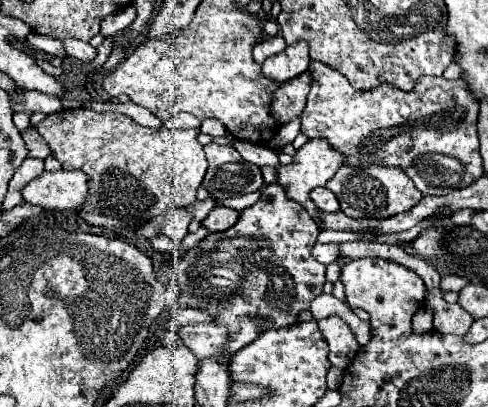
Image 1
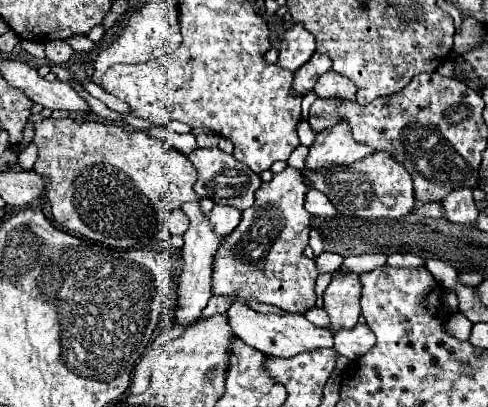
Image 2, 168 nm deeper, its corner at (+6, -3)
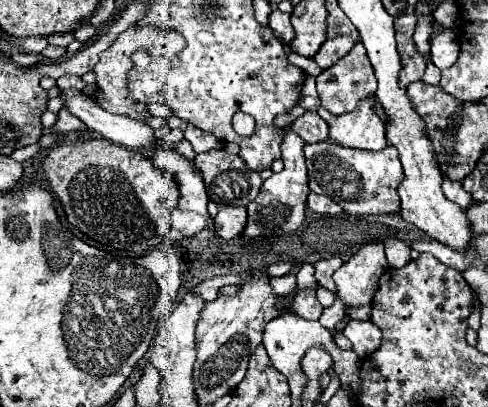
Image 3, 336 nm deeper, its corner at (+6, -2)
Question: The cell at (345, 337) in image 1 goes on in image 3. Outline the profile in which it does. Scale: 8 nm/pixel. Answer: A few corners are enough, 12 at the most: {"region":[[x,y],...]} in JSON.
{"region":[[380,241],[334,273],[346,311],[372,301],[388,271]]}

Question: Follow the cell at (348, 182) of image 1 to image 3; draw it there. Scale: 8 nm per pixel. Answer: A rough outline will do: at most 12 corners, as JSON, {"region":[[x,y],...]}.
{"region":[[306,145],[310,191],[346,213],[400,211],[396,147]]}

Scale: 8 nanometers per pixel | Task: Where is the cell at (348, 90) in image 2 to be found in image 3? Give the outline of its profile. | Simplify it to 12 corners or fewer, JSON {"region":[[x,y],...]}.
{"region":[[364,45],[316,77],[322,107],[354,111],[376,91]]}

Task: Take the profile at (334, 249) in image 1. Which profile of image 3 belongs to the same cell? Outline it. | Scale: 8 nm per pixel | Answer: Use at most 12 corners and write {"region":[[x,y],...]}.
{"region":[[338,257],[314,263],[314,277],[320,287],[336,293],[332,279],[342,265]]}

